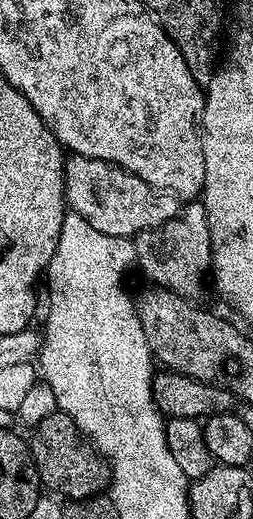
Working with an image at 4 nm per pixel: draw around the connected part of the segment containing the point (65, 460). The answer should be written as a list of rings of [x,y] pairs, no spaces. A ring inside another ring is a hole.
[[[62,412],[47,414],[35,426],[35,435],[30,435],[29,445],[31,455],[35,461],[35,467],[39,473],[40,483],[47,486],[56,495],[64,494],[64,499],[74,500],[77,498],[93,498],[102,495],[108,489],[111,480],[111,467],[106,458],[95,449],[91,439],[86,434],[82,434],[77,428],[77,424],[69,415]]]

